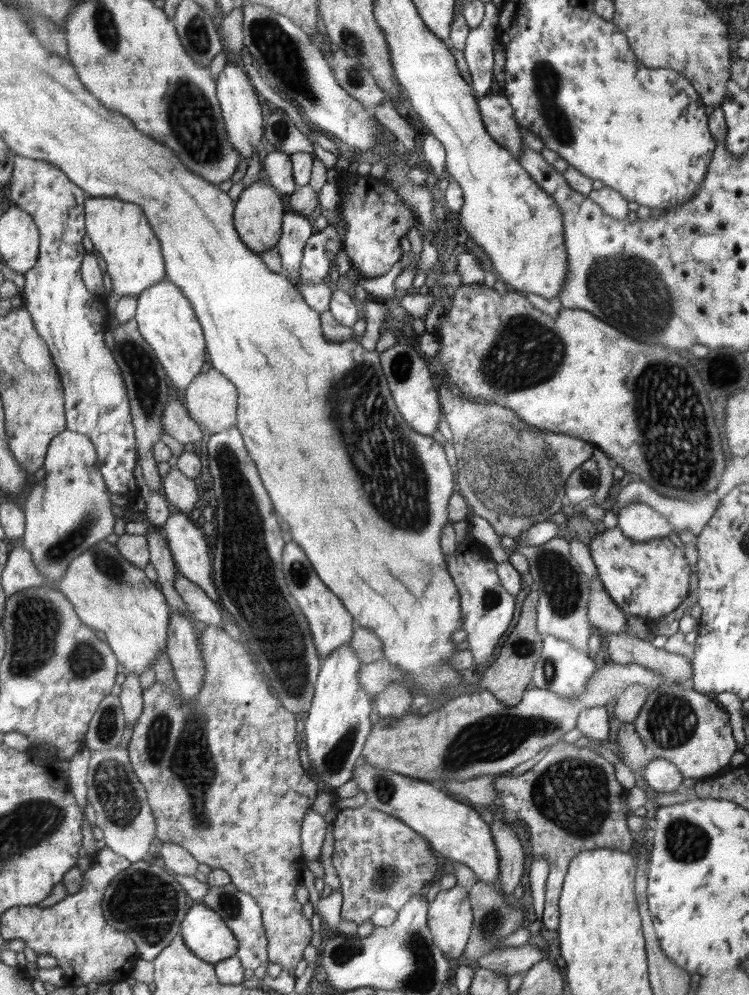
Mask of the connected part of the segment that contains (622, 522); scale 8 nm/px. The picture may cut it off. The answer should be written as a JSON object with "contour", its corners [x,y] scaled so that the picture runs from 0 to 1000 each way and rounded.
{"contour":[[[854,505],[829,510],[824,519],[825,531],[833,535],[833,539],[849,545],[892,540],[900,533],[887,519]]]}

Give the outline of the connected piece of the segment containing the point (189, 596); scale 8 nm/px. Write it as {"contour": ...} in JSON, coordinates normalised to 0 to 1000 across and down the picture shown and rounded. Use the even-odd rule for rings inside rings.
{"contour":[[[240,574],[235,575],[232,590],[262,623],[280,627],[283,631],[298,631],[296,617],[288,606],[264,588],[243,579]]]}

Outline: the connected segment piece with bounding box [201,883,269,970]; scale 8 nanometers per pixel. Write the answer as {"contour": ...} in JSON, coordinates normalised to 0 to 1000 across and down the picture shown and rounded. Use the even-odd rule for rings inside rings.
{"contour":[[[307,887],[299,890],[279,890],[268,908],[294,920],[302,931],[310,935],[318,944],[318,955],[314,960],[327,974],[342,975],[344,971],[356,971],[358,943],[350,931],[348,914],[336,901],[319,895],[312,888]]]}

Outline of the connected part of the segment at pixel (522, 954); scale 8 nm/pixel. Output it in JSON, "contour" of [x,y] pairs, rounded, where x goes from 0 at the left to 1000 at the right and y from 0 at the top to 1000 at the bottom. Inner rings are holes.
{"contour":[[[702,948],[692,952],[662,954],[638,963],[637,973],[649,973],[662,977],[665,981],[681,982],[701,978],[713,969],[726,963],[726,955],[721,951]]]}

